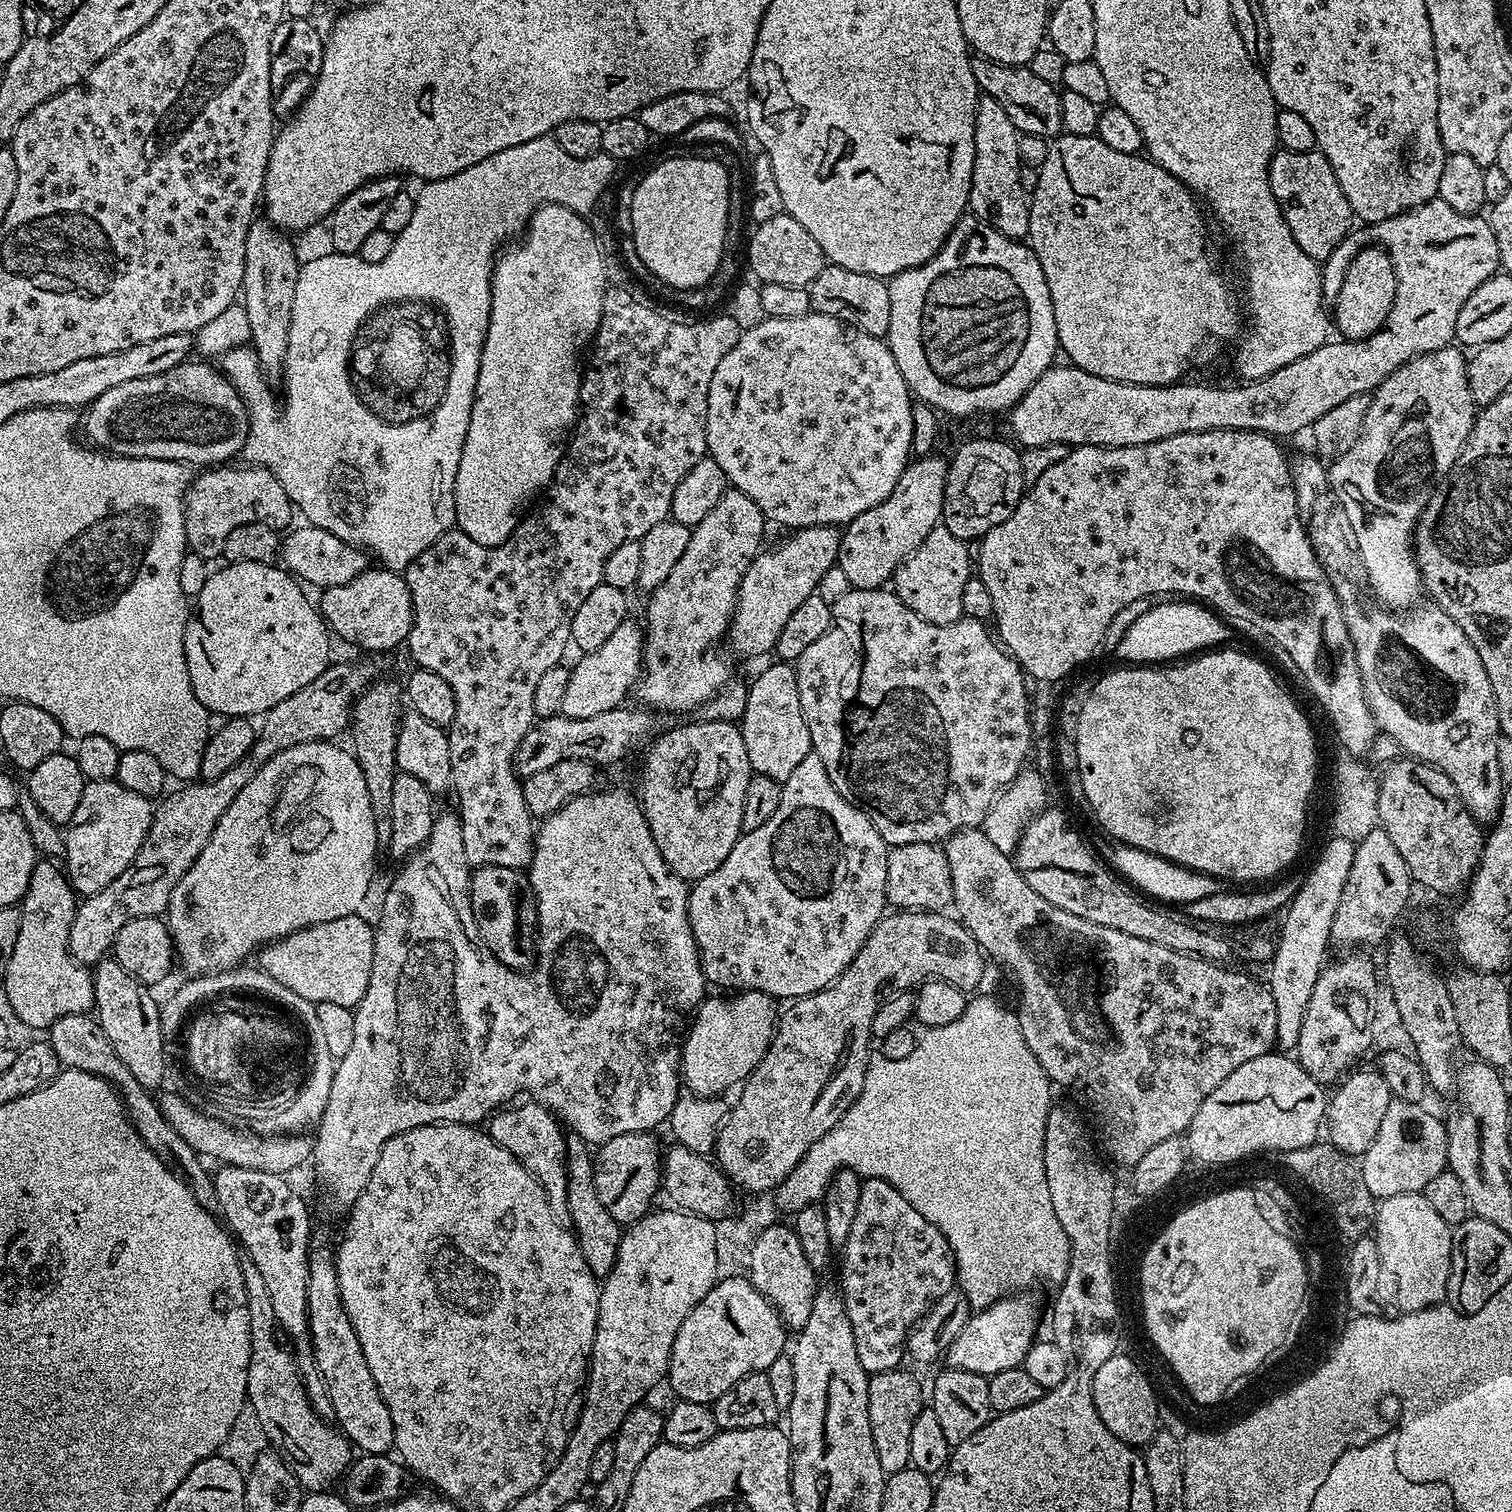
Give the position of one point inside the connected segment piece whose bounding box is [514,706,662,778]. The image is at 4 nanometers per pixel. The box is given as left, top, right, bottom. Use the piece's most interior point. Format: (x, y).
(607, 737)

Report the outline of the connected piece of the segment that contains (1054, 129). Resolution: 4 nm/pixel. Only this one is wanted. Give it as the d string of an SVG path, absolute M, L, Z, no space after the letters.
M972 56L972 69L977 86L983 95L994 98L1002 110L1006 110L1010 122L1014 122L1017 132L1028 136L1048 136L1055 138L1061 135L1064 123L1060 113L1057 85L1042 82L1027 66L995 64L985 56Z

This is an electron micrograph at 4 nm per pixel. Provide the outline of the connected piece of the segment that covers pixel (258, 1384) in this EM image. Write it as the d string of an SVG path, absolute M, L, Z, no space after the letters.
M245 1254L240 1256L240 1269L242 1282L246 1282L246 1310L250 1314L252 1331L247 1403L255 1415L259 1431L264 1431L265 1438L272 1443L269 1445L284 1457L301 1489L308 1492L335 1489L354 1459L354 1449L339 1427L333 1426L311 1408L293 1353L276 1341L277 1322L261 1271Z

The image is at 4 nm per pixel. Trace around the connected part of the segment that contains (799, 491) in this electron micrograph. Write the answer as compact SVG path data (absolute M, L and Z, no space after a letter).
M811 310L798 318L766 318L758 326L741 331L734 350L730 350L730 354L718 362L718 370L714 370L714 378L710 378L710 394L706 406L707 455L718 462L718 466L722 466L722 474L726 474L731 487L737 488L746 494L746 498L755 502L758 510L762 510L765 521L785 524L788 530L847 526L851 520L858 518L858 514L866 514L866 510L890 498L894 486L898 486L898 478L902 478L907 470L913 455L913 407L914 397L908 391L906 378L902 378L902 370L898 370L894 354L881 337L866 334L853 324L839 320L837 316Z

